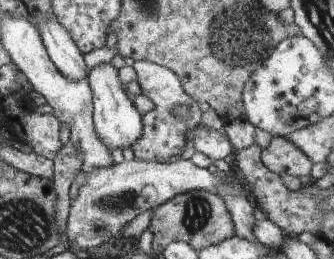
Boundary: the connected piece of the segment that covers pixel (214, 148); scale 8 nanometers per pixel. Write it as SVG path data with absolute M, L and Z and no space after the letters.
M204 125L196 126L191 135L197 152L204 153L209 159L231 160L235 154L234 144L224 130L213 130Z

